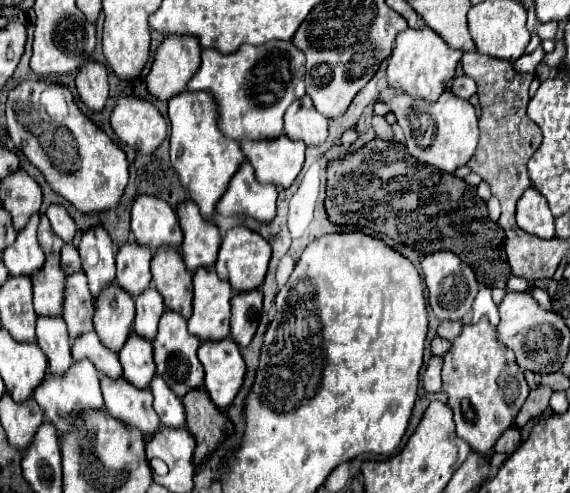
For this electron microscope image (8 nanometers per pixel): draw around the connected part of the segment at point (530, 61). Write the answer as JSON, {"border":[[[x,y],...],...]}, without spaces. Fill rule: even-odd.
{"border":[[[538,46],[532,54],[524,54],[520,60],[516,60],[514,68],[516,68],[516,72],[530,72],[530,74],[534,74],[534,70],[542,62],[542,58],[544,58],[544,50],[542,50],[542,46]]]}

